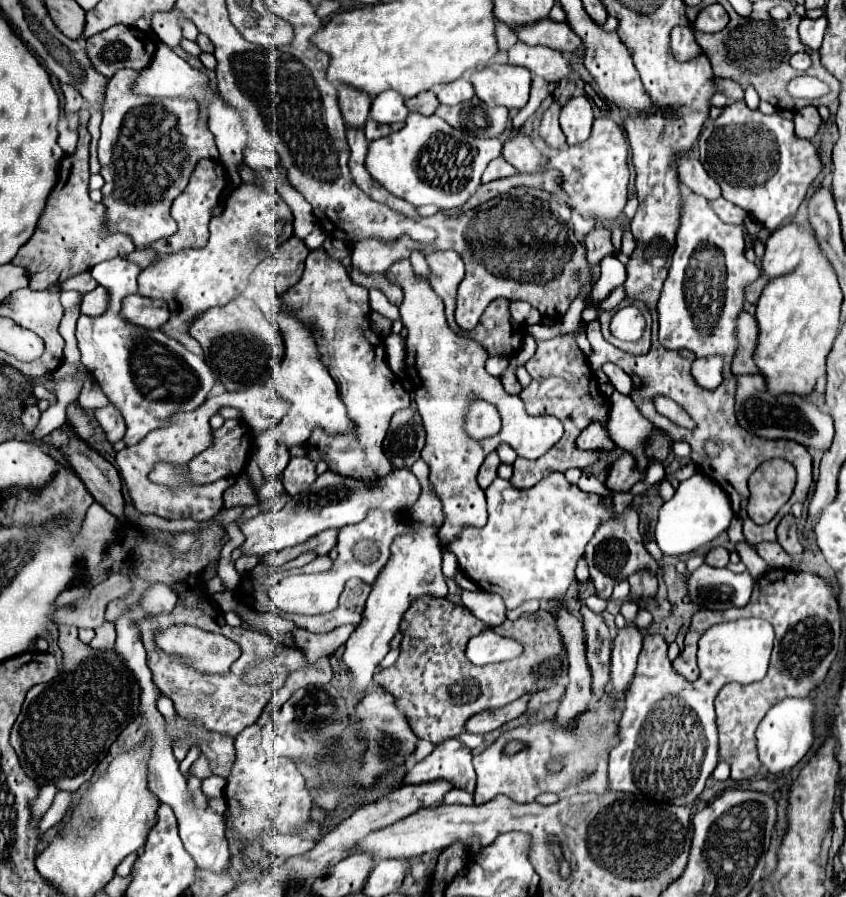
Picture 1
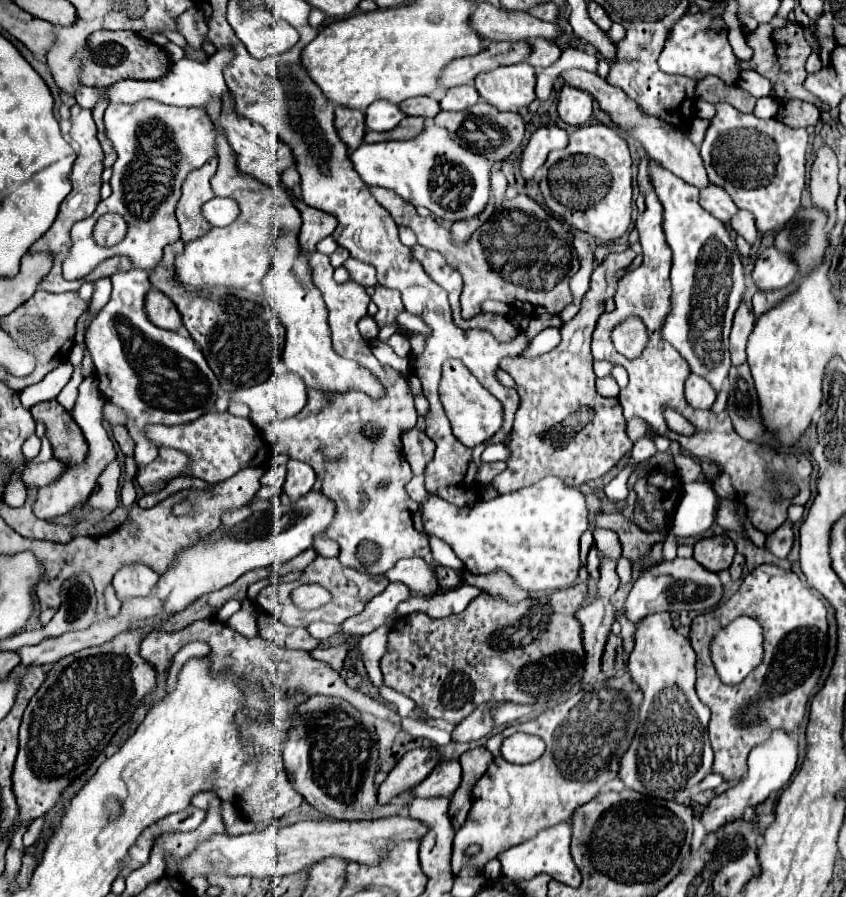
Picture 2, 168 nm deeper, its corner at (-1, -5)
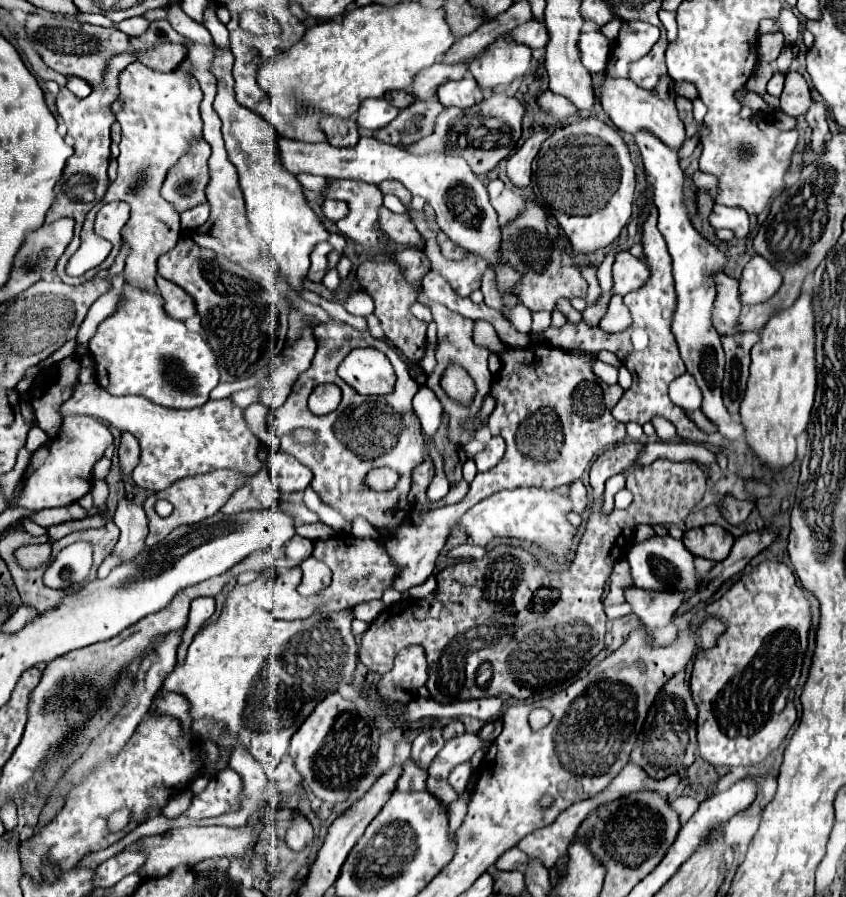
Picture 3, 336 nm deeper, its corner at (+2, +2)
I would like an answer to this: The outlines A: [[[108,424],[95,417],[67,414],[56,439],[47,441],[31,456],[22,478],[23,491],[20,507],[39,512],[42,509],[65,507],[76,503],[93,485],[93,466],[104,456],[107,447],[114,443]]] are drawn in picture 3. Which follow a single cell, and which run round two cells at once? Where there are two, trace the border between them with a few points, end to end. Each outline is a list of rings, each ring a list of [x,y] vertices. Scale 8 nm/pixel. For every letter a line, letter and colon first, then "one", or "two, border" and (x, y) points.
A: one

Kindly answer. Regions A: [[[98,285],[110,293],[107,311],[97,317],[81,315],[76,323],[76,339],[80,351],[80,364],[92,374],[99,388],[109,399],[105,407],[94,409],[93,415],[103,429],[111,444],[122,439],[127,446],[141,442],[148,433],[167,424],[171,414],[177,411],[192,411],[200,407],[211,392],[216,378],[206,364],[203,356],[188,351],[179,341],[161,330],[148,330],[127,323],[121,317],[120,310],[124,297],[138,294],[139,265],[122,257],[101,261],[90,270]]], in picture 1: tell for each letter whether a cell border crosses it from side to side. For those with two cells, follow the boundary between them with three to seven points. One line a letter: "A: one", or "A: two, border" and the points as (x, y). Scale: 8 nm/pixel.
A: two, border (109, 402), (120, 412), (124, 421), (125, 431), (122, 439)

